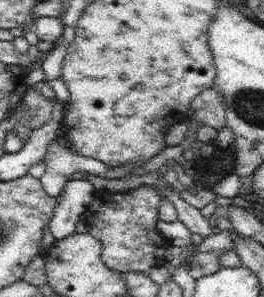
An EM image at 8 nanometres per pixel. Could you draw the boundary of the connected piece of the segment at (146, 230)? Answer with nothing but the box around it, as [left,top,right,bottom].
[84,185,168,275]

